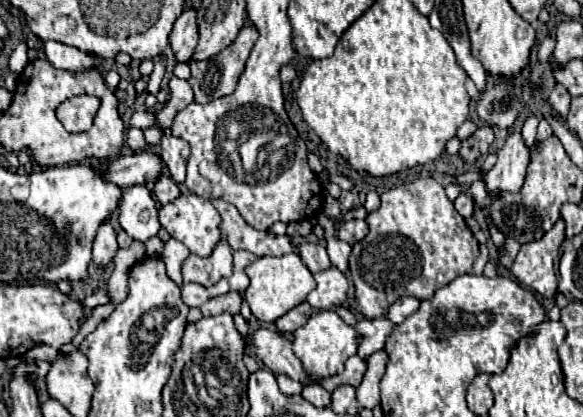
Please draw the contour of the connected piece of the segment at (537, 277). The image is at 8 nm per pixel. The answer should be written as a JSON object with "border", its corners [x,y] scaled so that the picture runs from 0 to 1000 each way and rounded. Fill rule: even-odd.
{"border":[[[957,525],[954,540],[926,573],[892,592],[878,659],[892,669],[902,688],[923,698],[930,712],[950,712],[957,698],[957,669],[950,650],[950,621],[961,607],[961,588],[971,573],[971,535]]]}

